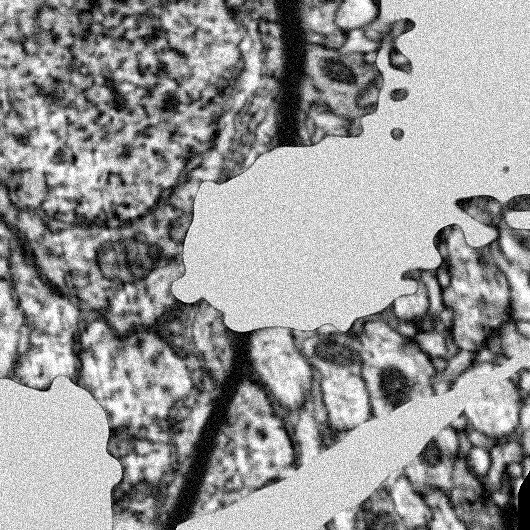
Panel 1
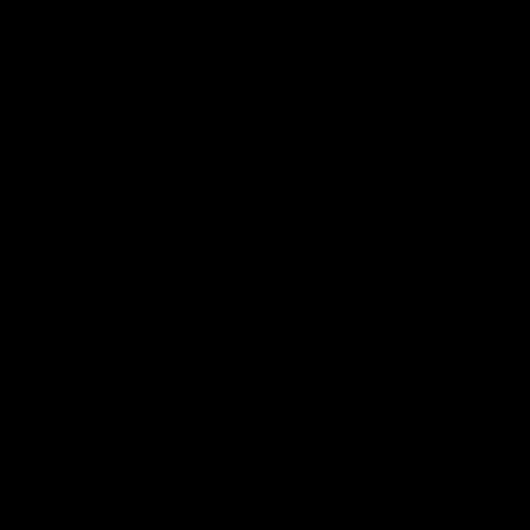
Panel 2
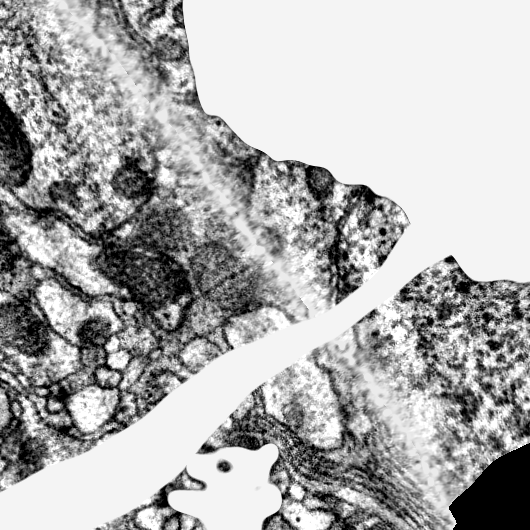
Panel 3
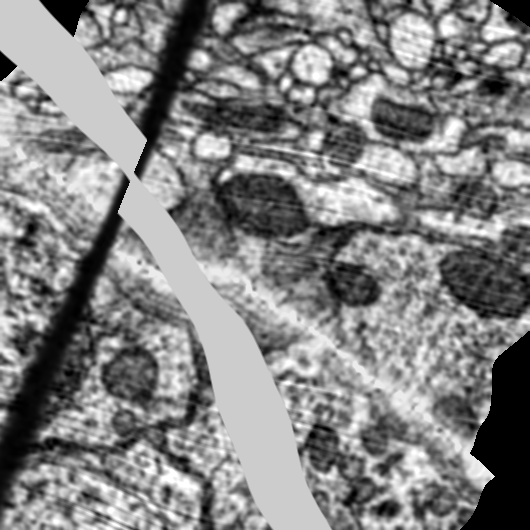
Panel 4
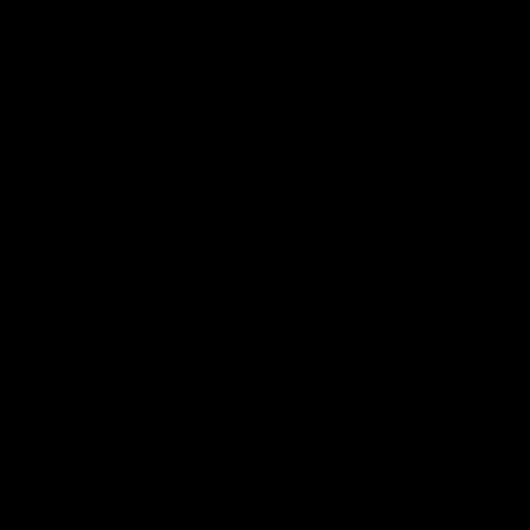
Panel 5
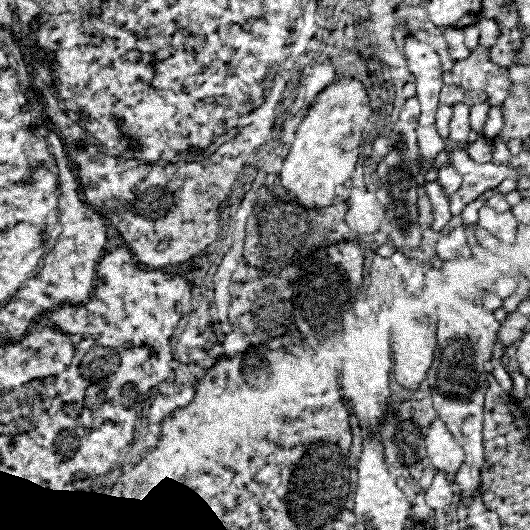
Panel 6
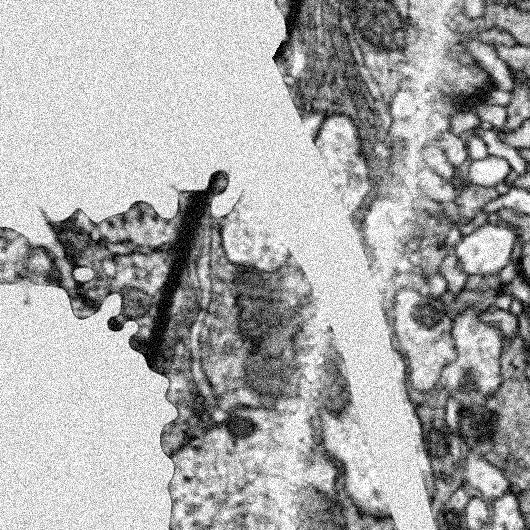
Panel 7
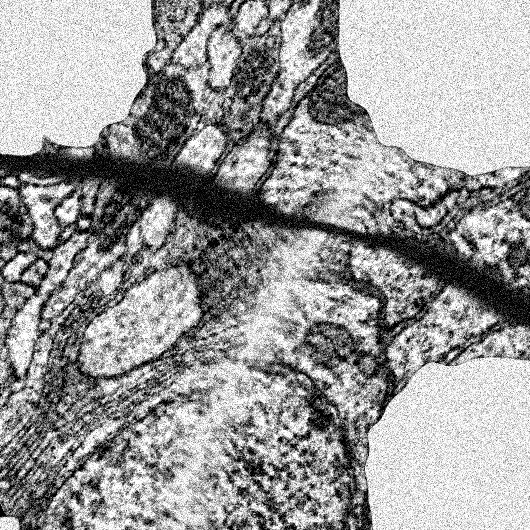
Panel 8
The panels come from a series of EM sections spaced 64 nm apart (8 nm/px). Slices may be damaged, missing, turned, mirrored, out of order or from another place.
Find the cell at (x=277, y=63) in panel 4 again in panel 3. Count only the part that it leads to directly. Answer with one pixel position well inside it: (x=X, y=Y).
(x=128, y=413)

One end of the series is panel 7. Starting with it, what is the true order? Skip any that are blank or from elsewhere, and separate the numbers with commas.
7, 3, 6, 8, 4, 1

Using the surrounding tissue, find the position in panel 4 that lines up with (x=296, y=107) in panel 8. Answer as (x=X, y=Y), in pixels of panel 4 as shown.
(x=454, y=242)

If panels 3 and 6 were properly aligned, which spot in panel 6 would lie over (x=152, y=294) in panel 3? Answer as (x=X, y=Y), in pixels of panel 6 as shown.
(x=335, y=294)

